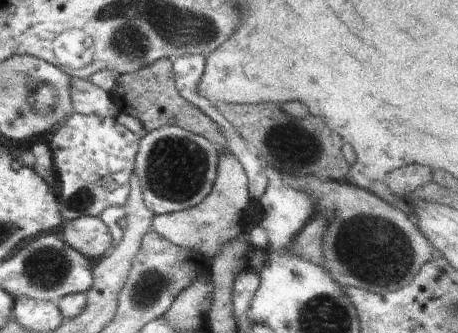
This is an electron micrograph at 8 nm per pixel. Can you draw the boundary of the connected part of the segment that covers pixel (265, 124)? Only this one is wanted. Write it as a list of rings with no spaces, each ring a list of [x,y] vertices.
[[[212,103],[230,121],[239,135],[264,160],[270,172],[280,172],[289,179],[315,176],[323,180],[348,181],[351,166],[341,153],[341,137],[327,129],[319,117],[297,119],[285,115],[279,105]]]

